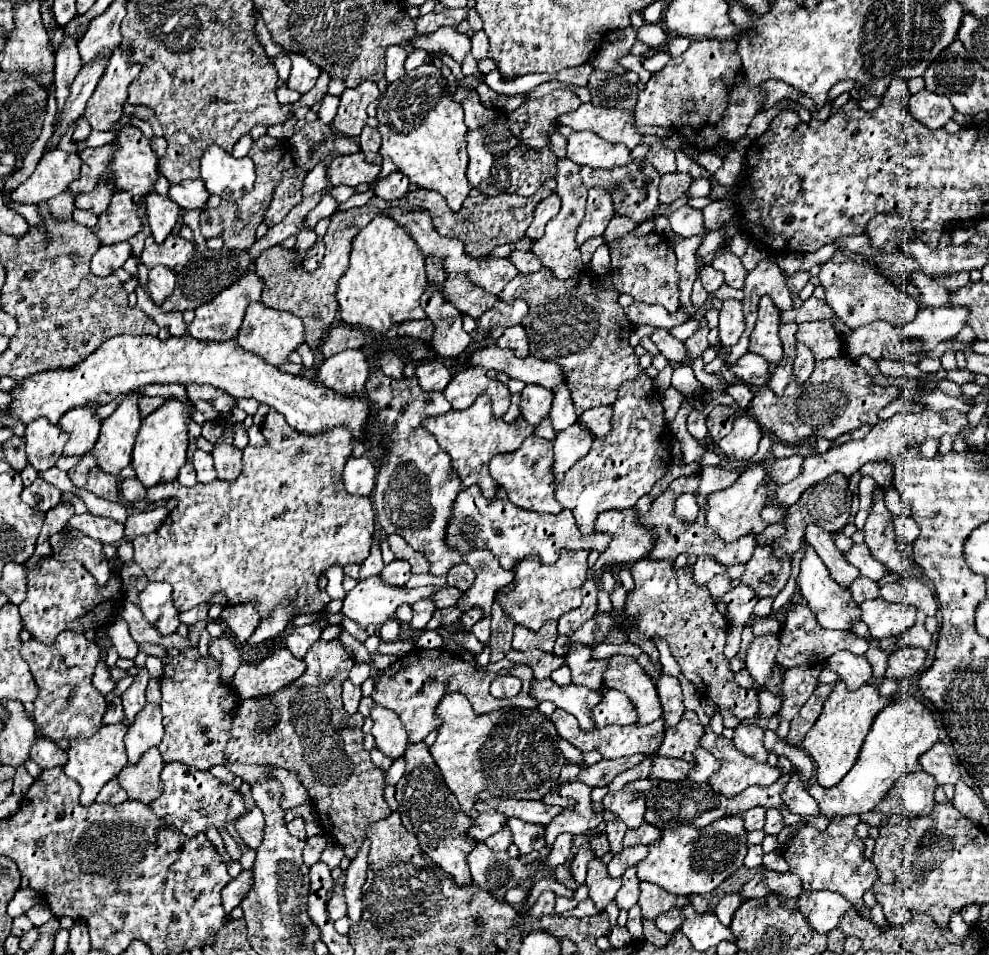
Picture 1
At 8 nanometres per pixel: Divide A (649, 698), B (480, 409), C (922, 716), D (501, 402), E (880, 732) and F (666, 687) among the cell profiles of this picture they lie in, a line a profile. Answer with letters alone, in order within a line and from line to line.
A
B
C E
D
F

